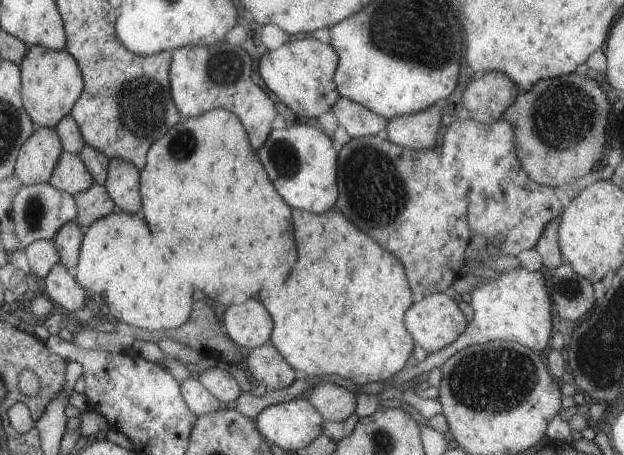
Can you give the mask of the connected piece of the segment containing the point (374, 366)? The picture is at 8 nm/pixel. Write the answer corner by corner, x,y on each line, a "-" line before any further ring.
291,209
291,215
299,257
303,259
297,259
297,263
287,271
279,285
259,291
259,301
272,319
269,343
303,376
326,378
334,373
359,386
389,379
405,367
405,361
415,344
403,321
405,311
413,302
412,291
401,263
391,253
383,251
365,233
355,229
335,209
323,215

